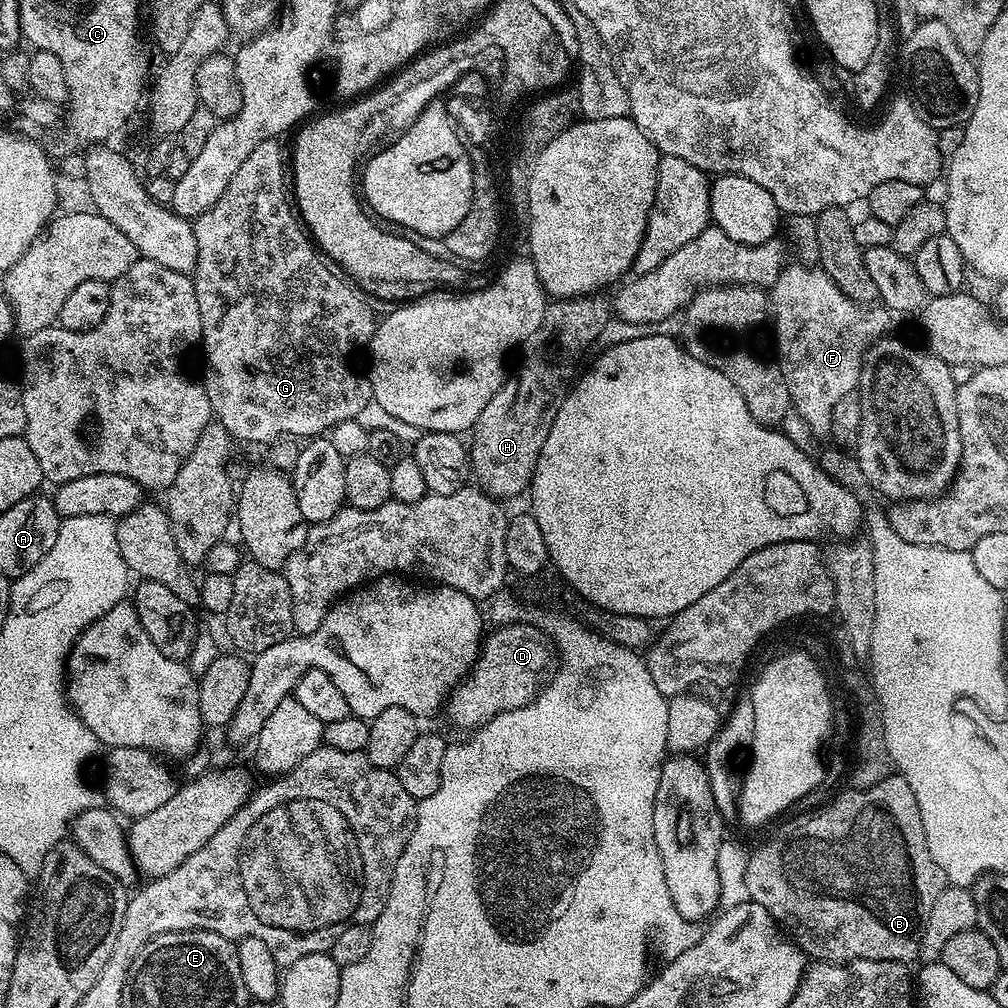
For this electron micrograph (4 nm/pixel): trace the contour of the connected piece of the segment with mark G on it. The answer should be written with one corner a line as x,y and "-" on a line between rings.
279,139
267,140
266,142
258,142
258,146
251,154
246,157
246,162
242,162
242,166
238,166
238,170
234,170
234,178
230,178
230,184
226,186
226,190
222,190
222,196
218,198
218,202
214,202
214,206
210,206
210,210
206,210
201,216
195,217
192,229
194,230
194,242
198,242
198,262
196,263
195,272
191,273
192,285
194,286
194,294
198,298
198,314
202,318
202,349
204,348
204,377
202,383
206,390
206,398
210,398
210,406
212,407
212,415
217,423
223,425
225,430
232,436
233,441
240,442
245,440
248,444
268,444
279,441
281,438
296,438
292,436
304,436
303,438
316,438
321,434
327,433
338,422
346,422
347,420
356,419
356,415
366,407
366,402
370,402
372,398
372,381
367,375
360,373
360,351
367,349
372,342
372,335
376,333
376,325
378,316
372,311
367,299
359,291
355,292
349,281
321,253
318,251
313,239
308,235
297,209
294,207
293,201
290,199
290,184
286,179
286,152
280,149
281,141

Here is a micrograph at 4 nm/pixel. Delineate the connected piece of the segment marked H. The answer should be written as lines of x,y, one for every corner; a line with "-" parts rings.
604,294
593,296
576,296
573,300
553,299
544,311
542,322
534,334
524,341
524,361
516,373
509,375
504,384
486,402
486,410
478,414
476,425
470,430
470,459
472,461
472,476
475,483
489,496
507,502
511,496
520,496
529,491
532,475
538,462
538,454
542,454
542,446
546,442
546,434
550,434
550,426
554,426
554,418
568,396
568,389
577,379
576,363
580,355
588,347
595,345
606,322
614,316
609,297

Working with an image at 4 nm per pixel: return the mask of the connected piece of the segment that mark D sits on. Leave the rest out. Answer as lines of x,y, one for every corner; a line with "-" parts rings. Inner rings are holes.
517,622
489,631
471,672
448,697
446,713
460,728
475,730
498,714
529,704
554,668
554,645
543,627
-
553,660
553,664
552,664
-
545,675
545,676
544,676

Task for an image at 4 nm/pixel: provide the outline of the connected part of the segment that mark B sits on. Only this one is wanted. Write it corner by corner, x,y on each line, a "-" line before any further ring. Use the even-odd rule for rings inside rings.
893,774
869,788
847,791
809,816
786,821
761,848
751,849
746,866
748,900
766,909
813,961
893,960
908,964
919,957
930,910
946,887
944,875
926,846
922,814
904,776

